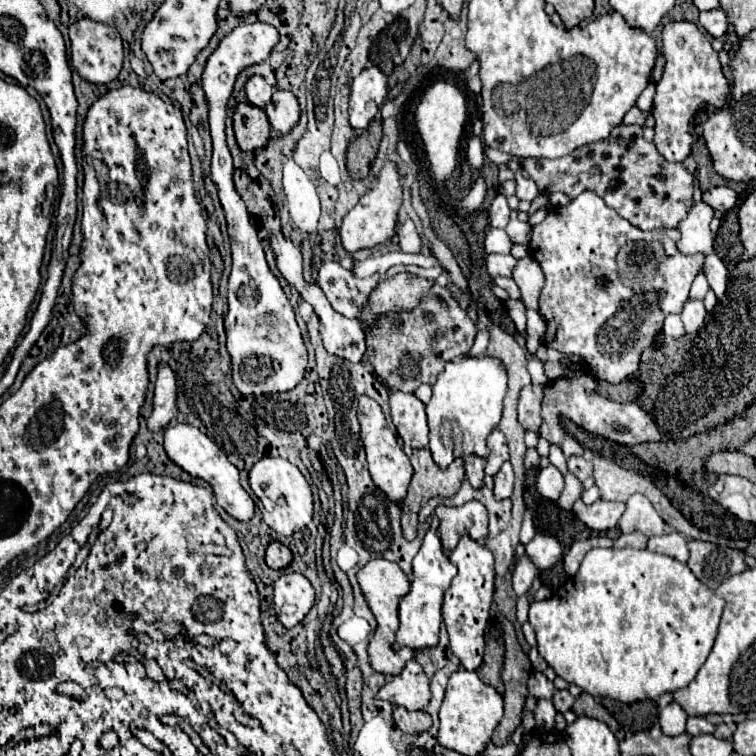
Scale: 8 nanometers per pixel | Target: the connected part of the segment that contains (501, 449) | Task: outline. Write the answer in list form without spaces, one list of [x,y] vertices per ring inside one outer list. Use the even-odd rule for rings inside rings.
[[[493,430],[487,438],[487,446],[491,450],[489,458],[487,458],[487,466],[485,466],[485,474],[495,476],[501,468],[503,462],[509,460],[509,448],[507,448],[507,440],[499,430]]]

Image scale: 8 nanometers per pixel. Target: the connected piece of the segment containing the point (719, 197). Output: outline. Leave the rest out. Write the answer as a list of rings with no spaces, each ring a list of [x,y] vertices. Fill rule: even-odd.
[[[715,186],[703,192],[703,202],[709,204],[713,210],[727,212],[729,208],[735,206],[737,202],[737,192],[731,190],[729,186]]]

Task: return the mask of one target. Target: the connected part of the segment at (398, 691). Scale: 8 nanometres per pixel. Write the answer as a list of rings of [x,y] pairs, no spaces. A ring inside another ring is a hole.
[[[409,660],[401,674],[391,676],[377,692],[379,700],[403,706],[407,710],[423,710],[429,704],[429,680],[417,660]]]

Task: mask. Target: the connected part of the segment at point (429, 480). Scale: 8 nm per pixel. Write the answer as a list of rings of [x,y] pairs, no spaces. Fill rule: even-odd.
[[[425,448],[425,450],[413,450],[411,454],[411,464],[413,464],[413,478],[411,478],[411,484],[409,484],[409,492],[405,496],[405,500],[401,502],[401,510],[403,510],[403,516],[401,516],[401,528],[403,528],[403,536],[405,540],[413,540],[415,538],[415,530],[417,530],[417,512],[423,508],[423,504],[427,504],[431,498],[435,496],[441,496],[441,498],[449,498],[449,496],[455,496],[457,494],[457,488],[461,486],[461,482],[465,480],[465,468],[462,458],[456,458],[453,464],[445,470],[441,470],[433,458],[431,458],[431,452]]]

